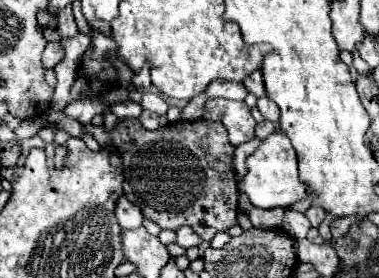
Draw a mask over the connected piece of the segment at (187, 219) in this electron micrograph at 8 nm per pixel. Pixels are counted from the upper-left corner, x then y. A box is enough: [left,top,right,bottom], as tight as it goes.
[112,117,238,241]

